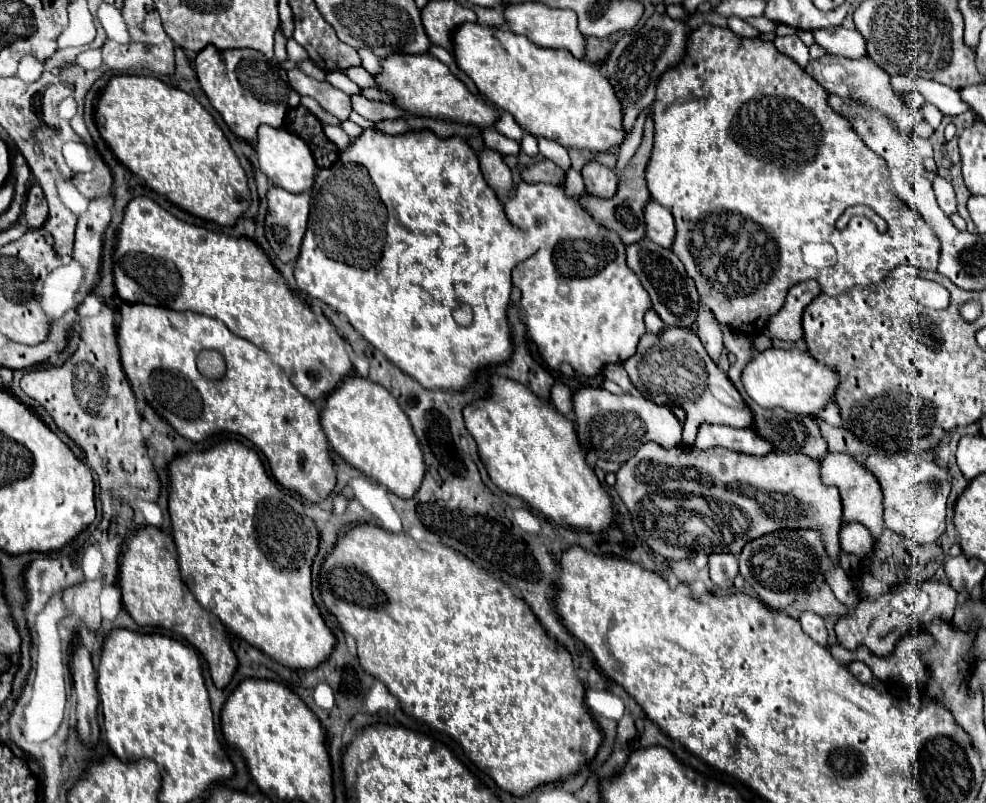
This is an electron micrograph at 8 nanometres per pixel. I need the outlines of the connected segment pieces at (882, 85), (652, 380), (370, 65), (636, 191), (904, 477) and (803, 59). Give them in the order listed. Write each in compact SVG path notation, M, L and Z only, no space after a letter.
M824 55L816 61L810 61L804 71L816 79L826 91L840 95L842 99L854 99L860 101L862 105L870 105L880 109L882 113L886 113L896 127L900 127L902 131L912 133L916 129L916 125L924 119L922 109L914 109L906 103L906 99L902 95L898 95L892 85L890 85L890 75L886 75L886 71L882 71L882 67L878 67L876 63L872 63L870 57L860 57L860 59L844 59L844 57L836 57L836 55Z
M668 327L660 335L644 335L636 355L624 361L624 369L642 395L670 405L680 403L680 407L686 411L680 446L690 447L694 443L702 423L720 423L730 427L752 427L754 423L750 407L746 407L742 395L730 383L728 375L710 359L694 331Z
M358 49L360 57L362 57L362 65L370 71L370 73L378 73L382 67L380 67L380 57L376 57L370 49Z
M652 117L646 119L646 125L644 125L644 135L642 135L642 143L640 147L636 149L634 157L628 161L628 165L622 169L624 177L620 179L620 185L618 185L618 193L610 199L600 199L600 197L590 197L590 195L584 195L582 197L582 205L608 229L614 229L620 239L630 245L630 243L638 243L644 239L646 235L646 223L644 223L644 205L650 201L650 191L646 187L646 179L644 179L644 171L646 171L646 165L648 165L648 159L650 159L650 151L652 151L652 143L654 143L654 123L652 123Z
M879 451L866 459L866 469L876 475L884 495L884 525L916 543L934 543L946 531L946 499L952 475L948 467L924 459L920 453L904 455Z
M792 35L792 37L776 37L774 45L776 45L778 51L782 51L790 59L794 59L800 67L804 67L808 63L808 47L796 35Z

